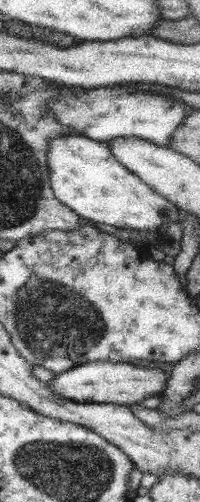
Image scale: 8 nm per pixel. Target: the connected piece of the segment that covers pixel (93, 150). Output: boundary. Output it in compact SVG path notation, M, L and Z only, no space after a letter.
M82 134L56 136L50 141L47 158L51 172L51 188L55 190L55 196L78 213L85 222L106 223L115 228L136 230L144 234L145 231L160 229L160 225L165 223L180 222L183 219L182 209L124 167L112 153L108 142L96 141Z

